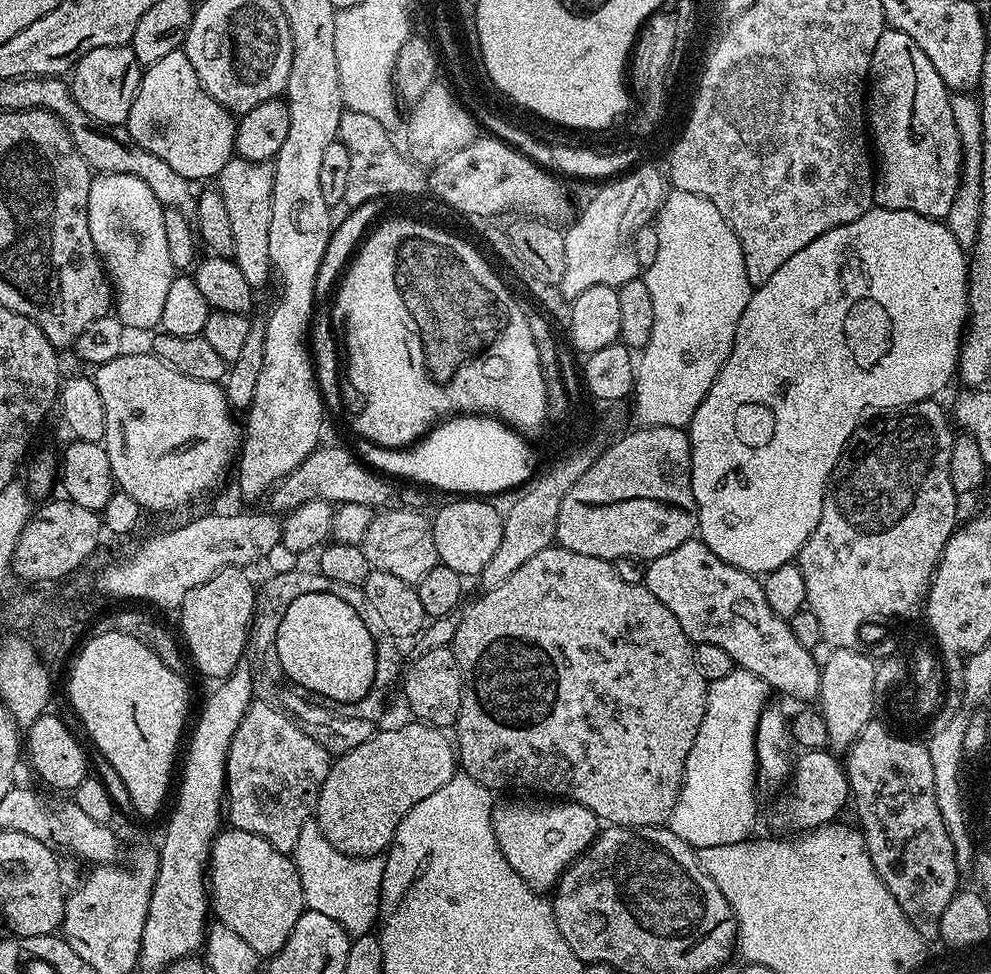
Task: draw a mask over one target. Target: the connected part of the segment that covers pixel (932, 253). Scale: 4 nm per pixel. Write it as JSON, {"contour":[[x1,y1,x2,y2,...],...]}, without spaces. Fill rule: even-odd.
{"contour":[[874,206,869,212,862,214,854,222,843,224,834,230,826,230,826,234,814,238,814,242,810,242,810,246,802,246,802,250,798,250,798,254,793,254,782,266,778,266,778,270,774,270,774,274,770,274,770,278,766,278,766,282,755,285,751,298,746,302,746,310,742,310,742,318,738,318,738,330,734,334,734,346,730,350,730,354,726,358,722,370,718,370,718,378,714,378,714,386,710,386,706,398,702,398,702,406,698,406,698,410,694,410,692,423,686,429,688,440,692,443,692,489,694,490,694,502,696,503,698,536,699,539,704,541,704,545,710,551,718,554,718,558,722,558,722,562,726,562,743,572,753,574,767,574,778,570,778,566,793,563,799,557,802,546,808,541,810,534,815,530,822,518,825,487,832,476,834,466,840,460,841,452,844,451,845,446,848,445,848,440,852,437,852,433,856,431,858,425,861,423,860,411,863,408,904,410,910,404,917,404,923,400,931,400,939,397,939,392,951,380,954,380,960,363,960,342,968,322,968,262,969,257,966,255,966,249,958,246,958,242,954,239,954,234,950,234,950,230,944,220,931,220,928,216,914,214,910,210,890,210,889,208]]}

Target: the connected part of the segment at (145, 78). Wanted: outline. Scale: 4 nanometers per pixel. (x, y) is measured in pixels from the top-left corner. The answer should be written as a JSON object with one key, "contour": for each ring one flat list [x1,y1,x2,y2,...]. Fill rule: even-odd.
{"contour":[[177,50,166,54,166,58,158,58,158,62,149,64,143,69,136,97,130,106,126,127,138,146,150,150,150,154,158,154,158,158,165,160,173,170,178,170,182,178,199,182,208,179,211,181,219,176,222,166,226,166,226,162,233,159,236,150,237,123,237,117,222,107,200,85,200,80,196,77,194,66,190,66,190,58,187,54]]}

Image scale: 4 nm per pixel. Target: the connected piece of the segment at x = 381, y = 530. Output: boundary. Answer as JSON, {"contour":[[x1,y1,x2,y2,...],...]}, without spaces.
{"contour":[[403,506,395,510,384,510,373,515,370,522,370,530,366,530,366,538,363,542,363,550,369,565,378,570,386,570,386,574,395,574,402,578,402,582,417,585,422,577,430,574,437,564,436,551,434,550,434,534,432,533,431,519,420,510,409,510]]}

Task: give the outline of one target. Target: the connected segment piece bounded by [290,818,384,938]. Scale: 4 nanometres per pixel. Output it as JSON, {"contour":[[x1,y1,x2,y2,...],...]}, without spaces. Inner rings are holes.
{"contour":[[310,819,306,822,306,826,302,826,302,830,298,833,298,842,294,846,294,850,290,853,292,860,296,864,298,870,298,878,302,882,302,894,304,895,304,907,307,911,317,912,318,914,326,914,329,918,334,918,334,922,338,922,338,926,342,926,342,930,346,930,349,937,367,936,377,927,380,919,380,891,382,890,382,874,384,873,384,856,347,856,342,854,342,850,334,850,334,846,330,846,330,842,326,842,326,834,322,834,322,830,318,826,316,819]]}

